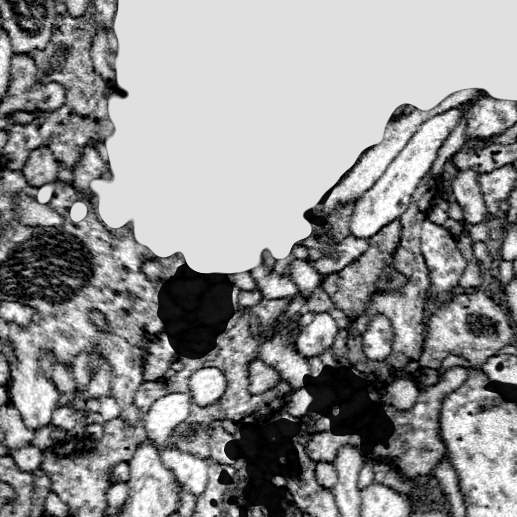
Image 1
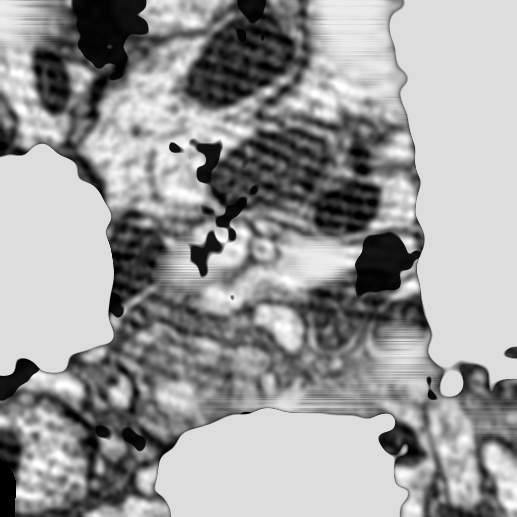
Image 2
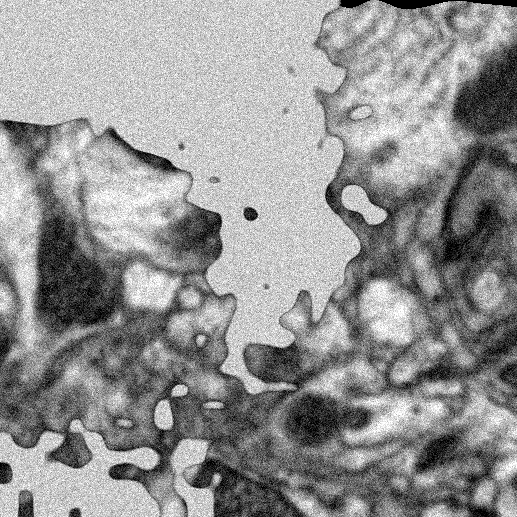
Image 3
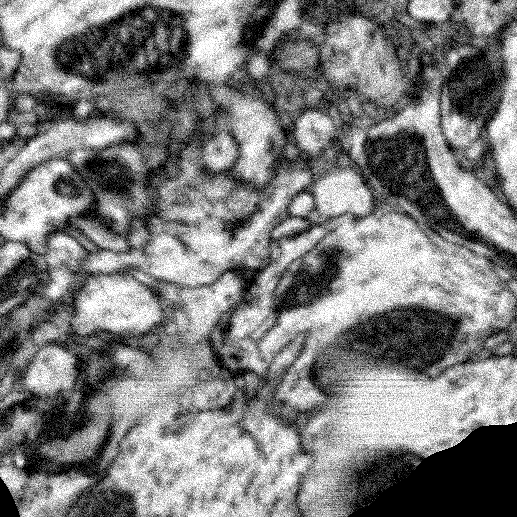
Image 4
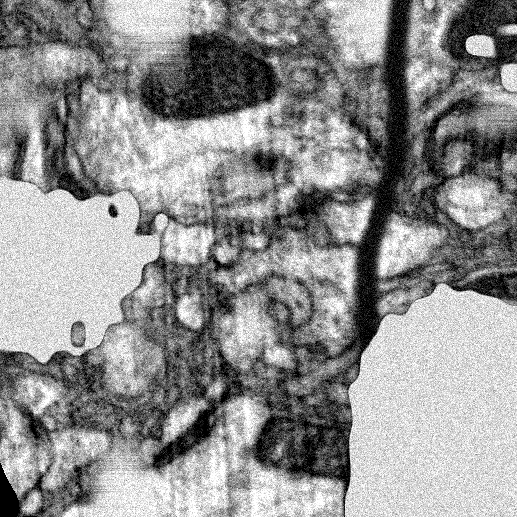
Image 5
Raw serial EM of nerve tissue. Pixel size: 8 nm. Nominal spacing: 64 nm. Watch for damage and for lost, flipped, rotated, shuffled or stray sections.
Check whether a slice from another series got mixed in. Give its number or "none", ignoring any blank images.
1

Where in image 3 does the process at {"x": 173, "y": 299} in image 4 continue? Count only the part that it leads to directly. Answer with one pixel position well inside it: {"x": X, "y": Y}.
{"x": 351, "y": 313}

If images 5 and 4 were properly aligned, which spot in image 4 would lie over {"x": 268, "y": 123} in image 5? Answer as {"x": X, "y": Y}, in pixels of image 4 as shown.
{"x": 307, "y": 332}

